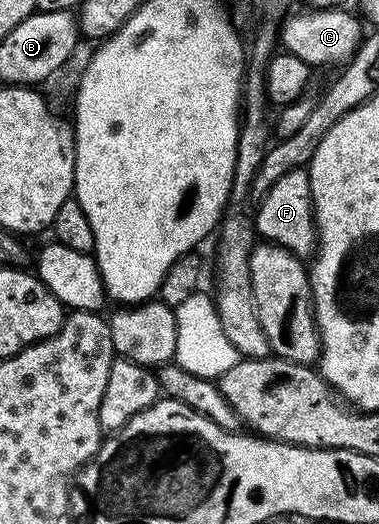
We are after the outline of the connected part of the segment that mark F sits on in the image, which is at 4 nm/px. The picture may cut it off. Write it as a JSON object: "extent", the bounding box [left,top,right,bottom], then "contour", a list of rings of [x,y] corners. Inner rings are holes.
{"extent":[254,169,318,261],"contour":[[[299,169],[284,173],[276,185],[257,204],[254,215],[255,232],[265,242],[278,244],[303,261],[313,256],[318,245],[318,227],[314,223],[314,202],[309,170]]]}

